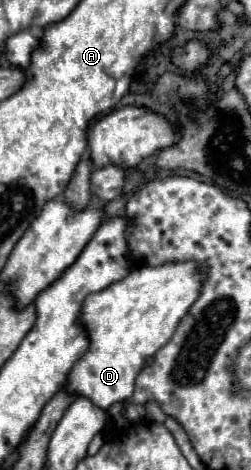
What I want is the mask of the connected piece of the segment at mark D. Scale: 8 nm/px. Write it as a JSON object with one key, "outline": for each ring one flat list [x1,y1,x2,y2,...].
{"outline":[[179,260,179,262,165,262,161,266,135,268,121,282,115,282,109,288,105,288,97,294,91,294,85,300,83,314,81,314,81,324,87,324,91,348,73,366,73,370,69,374,67,390,71,390,73,394,91,398,99,408,105,408,105,410,115,402,129,400,133,396,135,378,137,378,139,370,143,368,145,358,151,358,161,346,165,346,171,340,179,320,187,314,187,310,199,298,205,278,207,278,207,274,205,274,203,264,199,264,195,260]]}

